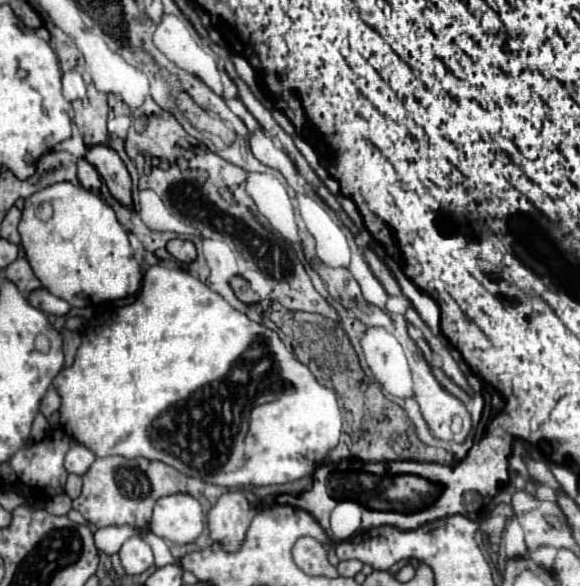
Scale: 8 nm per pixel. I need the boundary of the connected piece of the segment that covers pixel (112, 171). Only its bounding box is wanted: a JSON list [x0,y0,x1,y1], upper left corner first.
[86,144,132,206]

